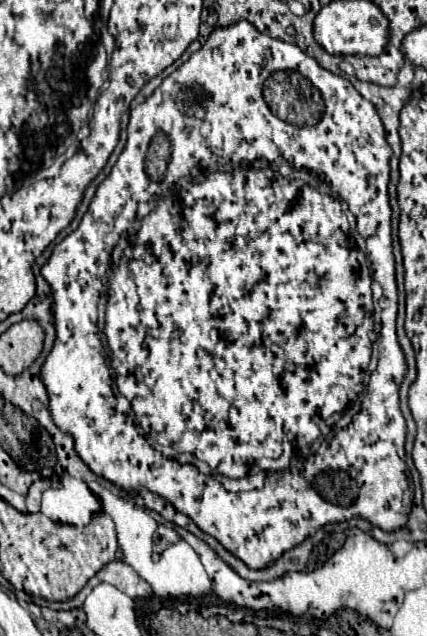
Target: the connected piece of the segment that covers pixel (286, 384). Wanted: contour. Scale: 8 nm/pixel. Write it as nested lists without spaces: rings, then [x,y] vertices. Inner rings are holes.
[[[243,19],[243,21],[239,21],[239,23],[233,23],[233,25],[231,25],[231,27],[215,27],[215,31],[213,31],[213,33],[211,33],[211,35],[209,35],[209,39],[207,39],[207,43],[205,43],[205,45],[203,45],[203,47],[201,47],[201,49],[199,49],[199,51],[197,51],[197,53],[193,53],[193,55],[191,55],[191,57],[189,57],[189,61],[187,61],[187,63],[183,63],[183,65],[179,65],[179,67],[177,67],[177,69],[175,69],[175,71],[173,71],[173,73],[171,73],[171,75],[169,75],[169,77],[167,77],[167,79],[163,79],[163,83],[161,83],[161,85],[159,85],[159,87],[157,87],[157,89],[155,89],[155,91],[153,91],[153,93],[151,93],[151,95],[149,95],[149,97],[147,97],[147,99],[145,99],[145,101],[143,101],[143,103],[141,103],[141,105],[137,105],[137,107],[135,107],[135,109],[131,109],[131,119],[129,119],[129,125],[127,125],[127,143],[125,143],[125,149],[123,149],[123,151],[121,151],[121,155],[119,155],[119,159],[117,159],[117,163],[115,163],[115,167],[113,167],[113,171],[111,171],[111,173],[109,173],[109,177],[107,177],[107,179],[105,179],[105,181],[101,181],[101,183],[99,183],[99,187],[97,187],[97,191],[95,191],[95,197],[93,197],[93,201],[91,201],[91,203],[89,203],[89,209],[87,209],[87,213],[85,213],[85,215],[83,215],[83,219],[81,219],[81,223],[79,223],[79,227],[77,227],[77,229],[75,229],[75,231],[73,231],[73,233],[71,233],[71,235],[67,235],[67,237],[65,237],[65,239],[63,239],[63,241],[61,241],[61,243],[59,243],[59,245],[55,245],[55,249],[53,249],[53,253],[51,253],[51,257],[49,257],[49,259],[47,259],[47,263],[45,263],[45,265],[43,265],[43,267],[41,267],[41,275],[43,275],[43,277],[45,277],[45,281],[47,281],[47,283],[49,283],[49,287],[51,287],[51,295],[53,295],[53,307],[51,307],[51,311],[53,311],[53,323],[55,323],[55,343],[53,343],[53,349],[51,349],[51,353],[49,353],[49,355],[47,355],[47,359],[45,359],[45,363],[43,363],[43,365],[41,365],[41,379],[43,379],[43,383],[45,383],[45,389],[47,389],[47,395],[49,395],[49,411],[51,411],[51,419],[53,419],[53,421],[55,421],[55,425],[57,425],[57,427],[59,427],[59,429],[61,429],[61,431],[63,431],[63,433],[67,433],[67,435],[71,435],[71,437],[73,437],[73,441],[75,441],[75,451],[77,451],[77,455],[79,455],[79,457],[81,457],[81,459],[83,459],[83,463],[85,463],[85,465],[87,465],[87,467],[89,467],[89,469],[91,469],[91,471],[93,471],[93,473],[95,473],[95,475],[99,475],[99,477],[103,477],[103,479],[107,479],[107,481],[111,481],[111,483],[113,483],[113,485],[117,485],[117,487],[119,487],[119,489],[123,489],[123,491],[127,491],[127,493],[137,493],[137,491],[139,491],[139,489],[145,489],[145,491],[151,491],[151,493],[155,493],[155,495],[159,495],[159,497],[163,497],[163,499],[165,499],[165,501],[169,501],[169,503],[171,503],[171,505],[173,505],[173,507],[175,507],[175,509],[177,509],[177,511],[181,511],[181,513],[183,513],[183,515],[187,515],[187,517],[189,517],[189,519],[193,519],[193,523],[195,523],[195,525],[197,525],[197,527],[199,527],[199,529],[201,529],[201,531],[205,531],[205,533],[209,533],[209,535],[211,535],[211,537],[215,537],[215,539],[217,539],[217,541],[219,541],[219,543],[221,543],[221,545],[223,545],[223,547],[225,547],[225,549],[227,549],[227,551],[231,551],[231,553],[233,553],[233,555],[235,555],[235,557],[239,557],[239,559],[241,559],[241,561],[243,561],[243,563],[245,563],[245,565],[247,565],[247,567],[251,567],[251,569],[263,569],[263,567],[271,567],[271,563],[275,563],[275,559],[279,559],[279,555],[283,555],[283,551],[289,551],[289,549],[291,549],[291,547],[297,547],[297,545],[299,545],[299,543],[303,543],[303,539],[307,539],[307,535],[313,535],[313,533],[315,533],[315,531],[319,531],[319,529],[321,529],[321,527],[323,527],[323,525],[329,525],[329,523],[343,523],[343,521],[349,521],[349,519],[353,519],[353,517],[361,517],[361,519],[367,519],[367,521],[369,521],[369,523],[371,523],[371,525],[375,525],[375,527],[379,527],[379,529],[383,529],[383,531],[387,531],[387,533],[391,533],[391,531],[397,531],[397,529],[403,529],[403,523],[407,523],[407,515],[409,515],[409,511],[411,511],[411,507],[407,507],[407,505],[405,505],[405,503],[409,503],[409,501],[407,501],[407,499],[409,499],[409,497],[405,497],[405,495],[407,495],[407,493],[409,493],[409,489],[411,489],[411,475],[409,475],[409,469],[407,469],[407,465],[405,465],[405,431],[407,431],[407,427],[405,427],[405,419],[403,419],[403,415],[401,415],[401,409],[400,409],[400,399],[399,399],[399,385],[401,385],[401,383],[403,383],[403,379],[405,379],[405,373],[407,373],[407,361],[405,361],[405,353],[403,353],[403,349],[401,349],[401,345],[399,345],[399,342],[398,342],[398,338],[397,338],[397,332],[396,332],[396,319],[397,319],[397,314],[398,314],[398,299],[399,299],[399,297],[397,297],[397,287],[395,287],[395,259],[393,259],[393,246],[392,246],[392,227],[391,227],[391,215],[392,215],[392,210],[391,210],[391,205],[389,205],[389,195],[387,195],[387,185],[389,185],[389,159],[391,159],[391,147],[389,147],[389,143],[387,143],[387,139],[385,139],[385,129],[383,129],[383,123],[381,123],[381,119],[379,119],[379,115],[377,115],[377,111],[375,111],[375,107],[373,107],[373,103],[371,103],[371,101],[367,101],[367,99],[363,99],[363,97],[361,97],[361,95],[359,95],[359,91],[357,91],[357,89],[355,89],[355,87],[353,87],[353,85],[351,85],[351,83],[349,83],[349,81],[347,81],[347,79],[345,79],[345,77],[341,77],[341,75],[335,75],[335,73],[331,73],[331,71],[327,71],[327,69],[323,69],[323,67],[319,67],[319,63],[317,63],[317,61],[315,61],[315,59],[313,59],[313,57],[309,57],[309,55],[307,55],[307,53],[303,53],[303,51],[301,51],[301,49],[299,49],[299,47],[297,47],[297,45],[295,45],[295,43],[285,43],[285,41],[279,41],[279,39],[273,39],[273,37],[269,37],[269,35],[263,35],[263,33],[259,33],[259,31],[255,31],[255,27],[251,27],[251,23],[247,23],[247,21],[245,21],[245,19]],[[283,69],[289,69],[289,71],[299,71],[299,73],[301,73],[301,75],[305,75],[305,77],[307,77],[307,79],[309,79],[309,81],[311,81],[311,85],[313,85],[313,87],[315,87],[315,89],[317,89],[317,91],[319,91],[319,93],[321,93],[321,97],[323,97],[323,99],[321,99],[321,105],[319,105],[319,115],[317,115],[317,101],[315,101],[315,105],[313,105],[313,101],[309,101],[309,105],[307,105],[307,107],[303,107],[303,103],[301,103],[301,121],[297,121],[297,127],[295,127],[295,125],[293,125],[293,123],[287,123],[287,121],[281,121],[281,119],[279,119],[279,117],[275,117],[275,115],[273,115],[273,113],[271,113],[271,111],[267,111],[267,105],[265,105],[265,101],[263,101],[263,95],[261,95],[261,87],[263,87],[263,83],[265,83],[265,79],[267,79],[267,77],[269,77],[269,75],[271,75],[271,73],[273,73],[273,71],[283,71]],[[157,131],[165,131],[165,133],[167,133],[167,135],[169,135],[169,139],[171,139],[171,145],[172,145],[172,155],[171,155],[171,159],[170,159],[170,162],[169,162],[169,165],[168,165],[168,169],[167,169],[167,175],[165,175],[165,181],[163,181],[163,182],[161,182],[161,183],[157,183],[157,182],[153,182],[153,181],[149,181],[149,177],[147,177],[147,173],[145,173],[145,153],[147,153],[147,145],[149,145],[149,141],[151,141],[151,137],[153,137],[153,135],[155,135],[155,133],[157,133]],[[255,159],[259,159],[259,161],[269,161],[269,163],[273,163],[273,165],[279,165],[279,163],[281,163],[281,161],[285,161],[285,159],[291,159],[291,163],[293,163],[293,165],[295,165],[295,167],[307,167],[307,169],[311,169],[311,171],[313,171],[313,173],[317,173],[317,175],[321,175],[321,177],[323,177],[323,179],[325,179],[325,181],[327,181],[327,183],[329,183],[329,185],[331,185],[331,195],[329,195],[329,193],[323,193],[323,191],[317,191],[317,189],[313,189],[313,187],[309,187],[309,185],[305,185],[305,183],[303,183],[303,181],[297,181],[297,179],[287,179],[287,177],[283,177],[283,175],[281,175],[281,173],[279,173],[279,171],[277,171],[277,169],[271,169],[271,167],[261,167],[261,169],[257,169],[257,171],[255,171],[255,169],[245,169],[245,167],[235,167],[235,171],[237,171],[237,173],[235,173],[235,171],[225,171],[225,169],[217,169],[217,171],[213,171],[213,173],[207,173],[207,175],[205,175],[205,177],[203,177],[203,179],[189,179],[189,181],[185,181],[185,183],[181,183],[181,185],[177,185],[177,183],[179,183],[179,179],[181,179],[181,177],[191,177],[191,175],[195,175],[195,167],[193,167],[193,163],[195,163],[195,165],[197,165],[197,163],[199,163],[199,165],[201,165],[201,167],[205,167],[205,165],[208,165],[208,163],[241,163],[241,161],[243,161],[243,163],[253,163],[253,161],[255,161]],[[155,197],[159,197],[159,201],[157,201],[157,209],[155,209],[155,211],[151,211],[151,213],[149,213],[149,215],[147,215],[147,217],[143,217],[143,221],[141,221],[141,227],[139,227],[139,231],[137,231],[137,235],[135,235],[135,245],[133,245],[133,257],[129,257],[129,247],[127,247],[127,251],[125,251],[125,253],[123,253],[123,259],[121,259],[121,263],[119,263],[119,267],[117,267],[117,269],[113,269],[113,271],[111,271],[111,273],[109,273],[109,265],[111,265],[111,251],[113,251],[113,247],[115,247],[115,243],[117,243],[117,241],[119,241],[119,237],[121,237],[121,235],[123,235],[123,233],[127,233],[127,229],[129,229],[129,227],[133,227],[133,223],[135,223],[135,207],[137,207],[137,203],[139,203],[139,201],[153,201],[153,199],[155,199]],[[341,201],[347,201],[347,205],[349,205],[349,211],[351,211],[351,213],[353,213],[353,215],[355,215],[355,217],[357,217],[357,231],[359,231],[359,233],[361,233],[361,235],[363,235],[363,237],[365,237],[365,241],[367,241],[367,255],[369,255],[369,259],[371,259],[371,263],[373,263],[373,269],[375,269],[375,275],[373,275],[373,277],[375,277],[375,279],[377,279],[377,281],[379,281],[379,283],[381,283],[381,285],[383,285],[383,292],[382,292],[382,287],[381,287],[381,286],[380,286],[380,284],[379,284],[379,283],[378,283],[378,282],[376,282],[376,281],[373,281],[373,282],[372,282],[372,285],[371,285],[371,273],[369,273],[369,269],[367,269],[367,265],[365,265],[365,263],[363,263],[363,255],[359,255],[359,253],[357,253],[357,243],[355,243],[355,239],[353,239],[353,237],[351,237],[351,233],[349,233],[349,221],[347,221],[347,215],[345,215],[345,213],[343,213],[343,207],[341,207]],[[107,273],[109,273],[109,281],[107,281],[107,285],[109,285],[109,291],[107,291],[107,311],[105,311],[105,327],[103,327],[103,335],[105,335],[105,339],[107,339],[107,347],[109,347],[109,355],[111,355],[111,367],[113,367],[113,371],[115,371],[115,385],[117,385],[117,391],[119,391],[119,393],[121,393],[121,395],[123,395],[123,397],[125,397],[125,399],[127,399],[127,401],[129,401],[129,403],[131,403],[131,411],[133,411],[133,417],[135,417],[135,421],[137,421],[137,425],[139,425],[139,427],[141,427],[141,429],[143,429],[143,433],[145,433],[145,435],[149,435],[149,437],[153,437],[153,439],[155,439],[155,441],[157,441],[157,443],[159,443],[159,445],[171,445],[171,447],[173,447],[173,449],[175,449],[175,451],[177,451],[177,453],[187,453],[187,451],[189,451],[189,453],[193,453],[193,455],[195,455],[195,457],[197,457],[197,459],[201,459],[201,461],[205,461],[205,463],[207,463],[207,465],[209,465],[209,467],[211,467],[211,473],[213,473],[213,475],[223,475],[223,477],[229,477],[229,479],[241,479],[241,477],[247,477],[247,475],[249,475],[249,473],[259,473],[259,471],[265,471],[265,473],[267,473],[267,479],[265,479],[265,489],[263,489],[263,491],[249,491],[249,493],[231,493],[231,491],[225,491],[225,489],[223,489],[223,485],[221,485],[221,483],[219,483],[219,479],[217,479],[217,477],[213,477],[213,475],[201,475],[201,473],[199,473],[199,471],[197,471],[197,469],[195,469],[195,467],[193,467],[193,465],[179,465],[179,463],[177,463],[177,461],[167,461],[167,459],[165,459],[165,457],[163,457],[163,455],[161,455],[161,453],[159,453],[159,451],[155,451],[155,449],[153,449],[153,447],[151,447],[151,445],[149,445],[149,441],[147,441],[147,439],[145,439],[145,437],[143,437],[143,435],[141,435],[141,433],[139,433],[139,429],[137,429],[137,425],[135,425],[135,423],[133,423],[133,419],[131,419],[131,417],[129,417],[129,415],[125,415],[125,413],[117,413],[117,411],[115,411],[115,395],[113,395],[113,389],[111,389],[111,373],[109,373],[109,357],[107,357],[107,353],[103,353],[103,345],[101,345],[101,343],[99,343],[99,331],[97,331],[97,301],[99,301],[99,295],[101,295],[101,293],[103,293],[103,292],[104,292],[104,290],[105,290],[105,288],[104,288],[104,285],[103,285],[103,281],[105,281],[105,279],[107,279]],[[382,293],[383,293],[383,299],[381,299],[381,330],[380,330],[380,333],[379,333],[379,336],[378,336],[378,339],[377,339],[377,341],[376,341],[376,343],[377,343],[377,344],[376,344],[376,343],[374,343],[374,344],[373,344],[373,341],[375,341],[375,331],[373,331],[373,319],[371,319],[371,315],[373,315],[373,310],[374,310],[374,304],[376,304],[376,305],[378,305],[378,301],[379,301],[379,300],[380,300],[380,298],[381,298],[381,297],[382,297]],[[363,384],[364,384],[364,385],[367,385],[367,389],[365,389],[365,397],[363,397],[363,409],[361,409],[361,411],[359,411],[359,413],[357,413],[357,415],[355,415],[355,417],[353,417],[353,423],[349,423],[349,427],[345,427],[345,429],[341,429],[341,431],[339,431],[339,429],[335,429],[335,425],[337,425],[337,423],[339,423],[339,419],[341,419],[341,415],[345,415],[345,414],[349,414],[349,415],[353,415],[353,407],[351,407],[351,405],[349,405],[349,403],[351,403],[351,401],[357,401],[357,399],[359,399],[359,395],[361,395],[361,391],[363,391]],[[295,455],[299,455],[299,457],[303,457],[303,471],[301,471],[301,473],[291,473],[291,471],[287,471],[287,467],[289,467],[289,463],[291,463],[291,459],[293,459],[293,457],[295,457]]]

